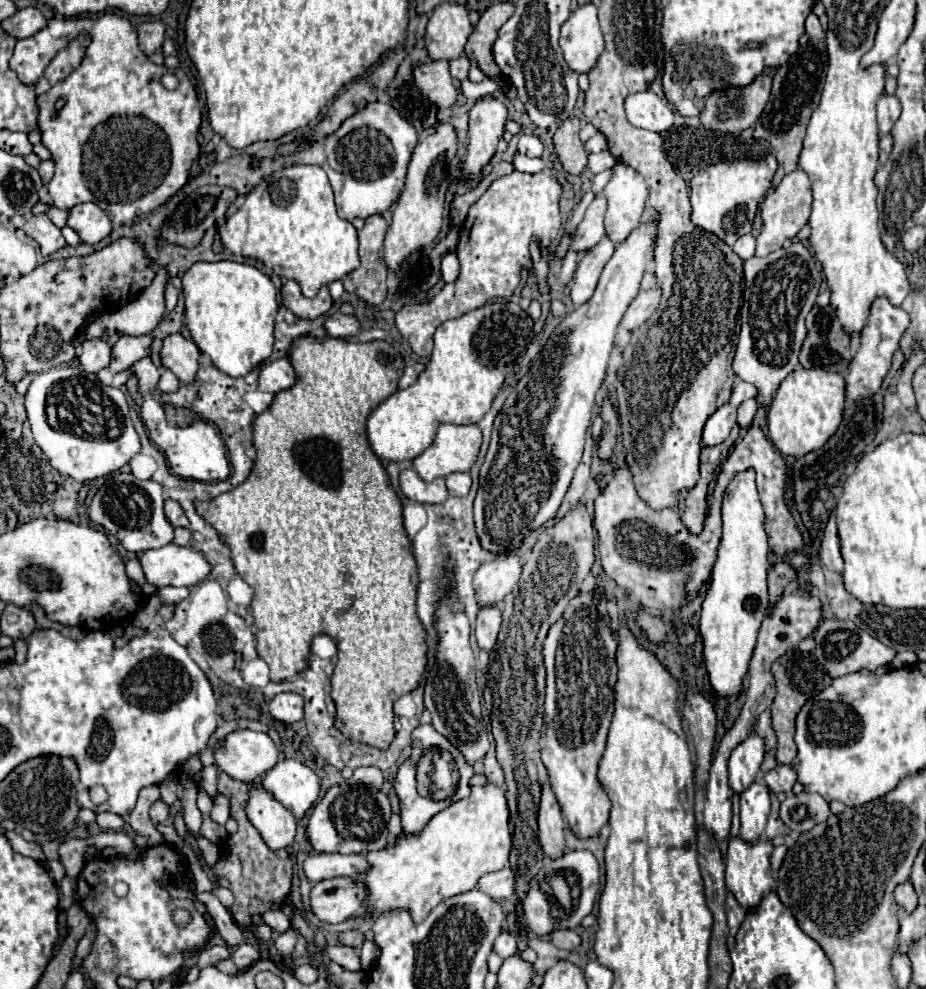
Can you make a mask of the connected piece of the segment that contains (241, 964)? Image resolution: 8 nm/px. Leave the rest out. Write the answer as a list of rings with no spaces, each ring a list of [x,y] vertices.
[[[240,944],[234,954],[232,954],[234,964],[238,966],[238,970],[246,970],[248,966],[252,966],[256,960],[260,960],[260,948],[254,944]]]

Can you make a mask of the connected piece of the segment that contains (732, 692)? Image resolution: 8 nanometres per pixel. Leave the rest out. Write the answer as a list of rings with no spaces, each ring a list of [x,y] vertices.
[[[748,468],[738,472],[726,486],[722,496],[722,538],[716,552],[716,564],[712,568],[710,584],[706,598],[702,602],[702,620],[700,620],[700,634],[704,642],[704,662],[710,676],[712,688],[722,696],[738,696],[742,692],[742,680],[748,674],[748,662],[752,658],[756,636],[760,624],[768,612],[768,590],[766,590],[766,570],[768,570],[768,538],[764,532],[764,508],[758,498],[754,470]]]

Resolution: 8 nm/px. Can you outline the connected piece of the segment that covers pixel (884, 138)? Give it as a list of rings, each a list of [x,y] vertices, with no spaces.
[[[880,134],[880,164],[884,164],[884,160],[888,160],[888,152],[892,152],[892,136],[890,134]]]

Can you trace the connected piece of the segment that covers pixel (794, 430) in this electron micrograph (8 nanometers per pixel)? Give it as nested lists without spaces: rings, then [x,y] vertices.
[[[796,368],[788,374],[768,406],[768,438],[782,456],[804,456],[822,448],[836,432],[844,410],[844,378],[822,368]]]

